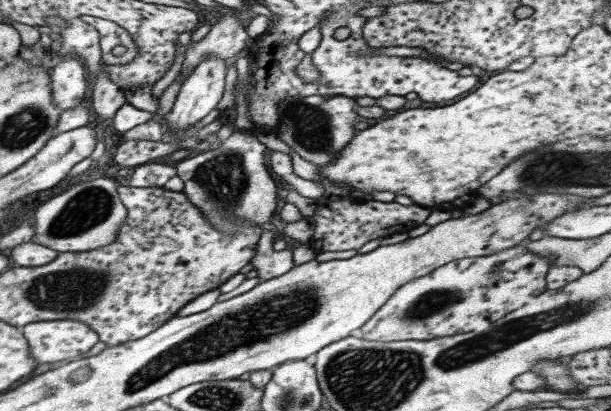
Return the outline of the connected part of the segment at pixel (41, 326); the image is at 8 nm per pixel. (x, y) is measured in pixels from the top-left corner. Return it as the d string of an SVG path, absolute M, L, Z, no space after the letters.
M47 319L19 328L27 338L29 352L39 364L80 357L98 342L89 326L76 320Z

